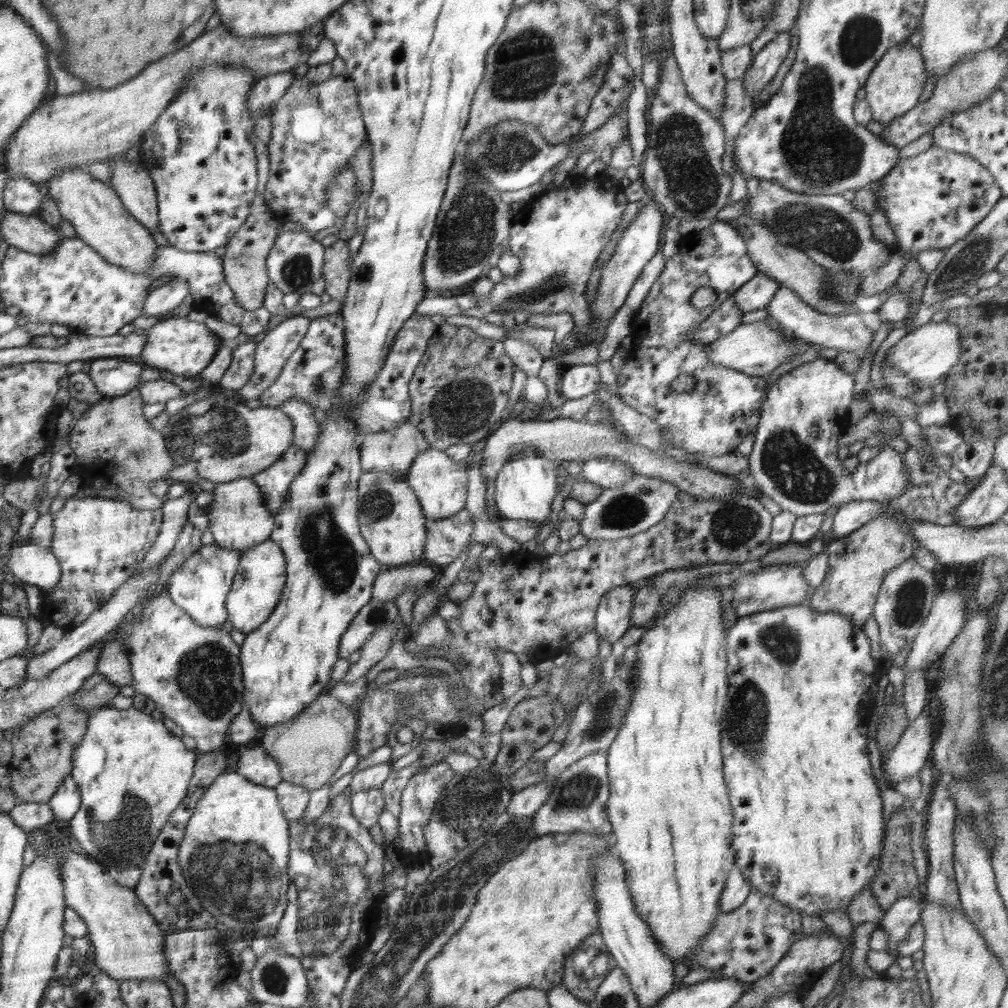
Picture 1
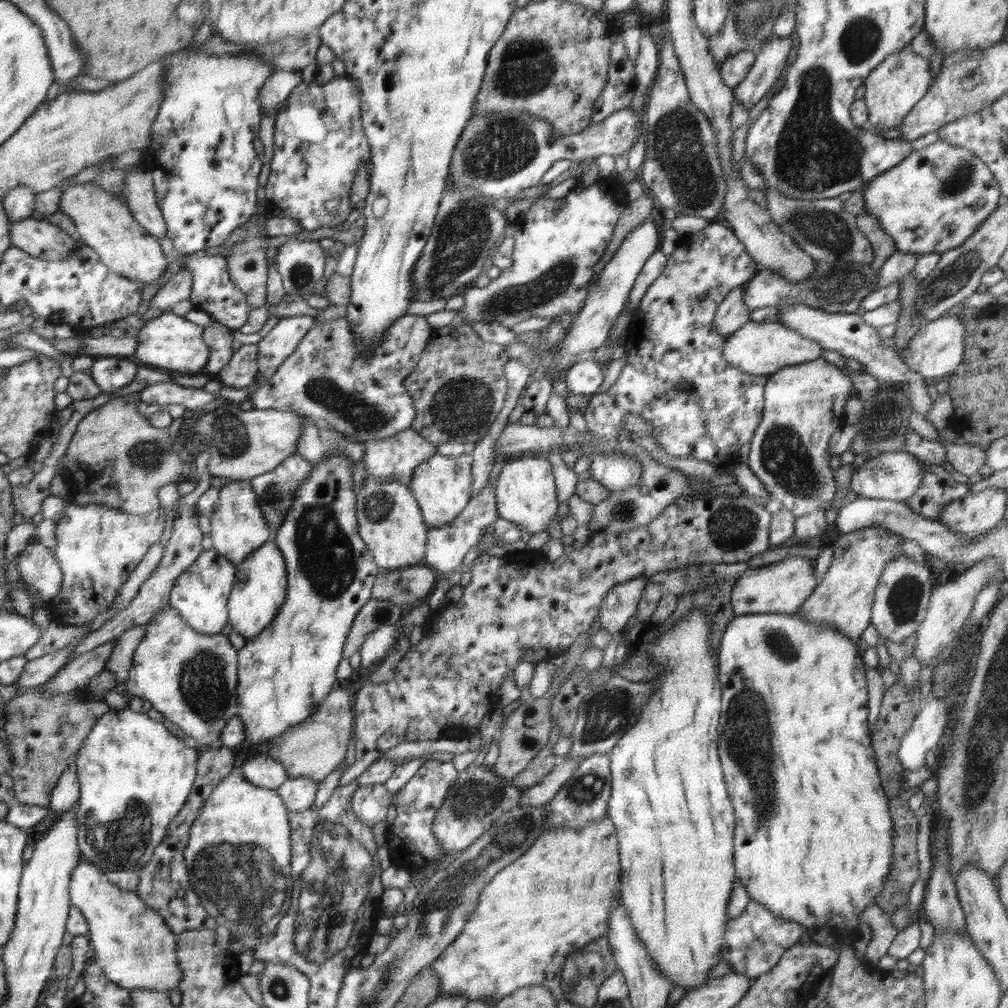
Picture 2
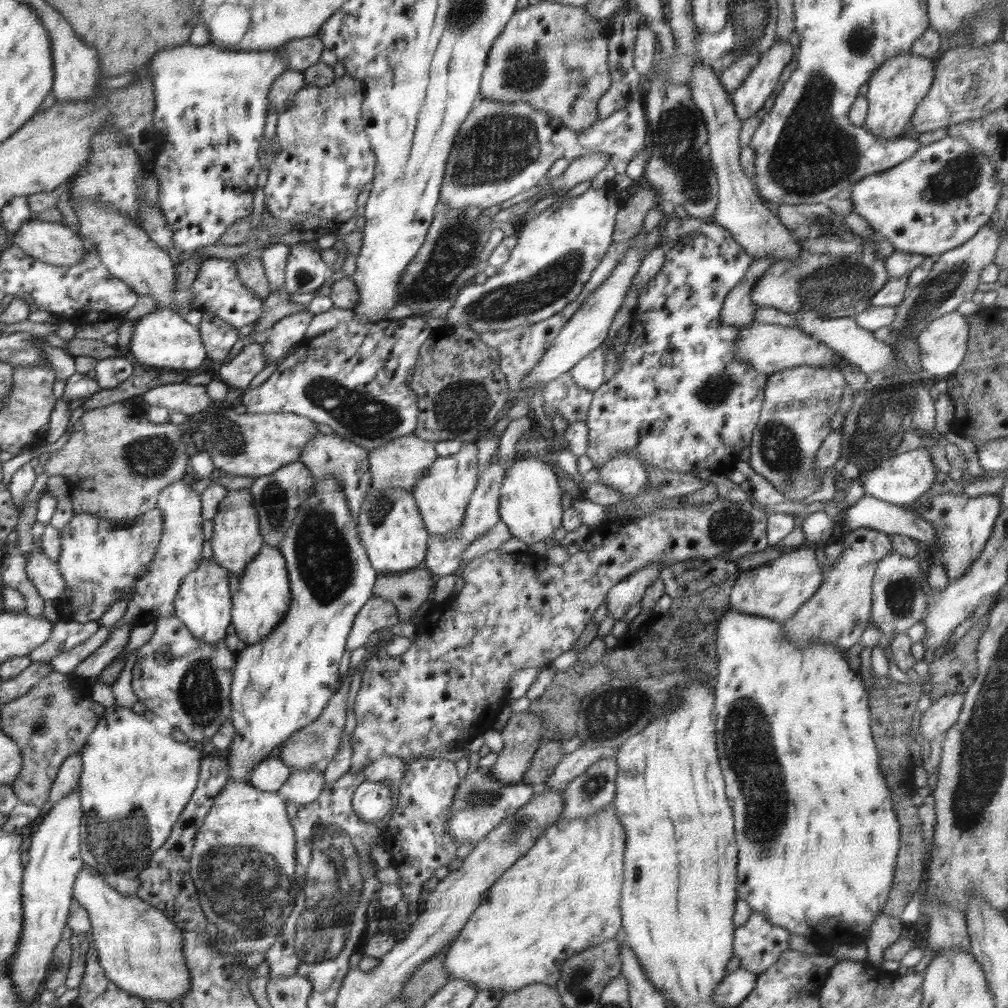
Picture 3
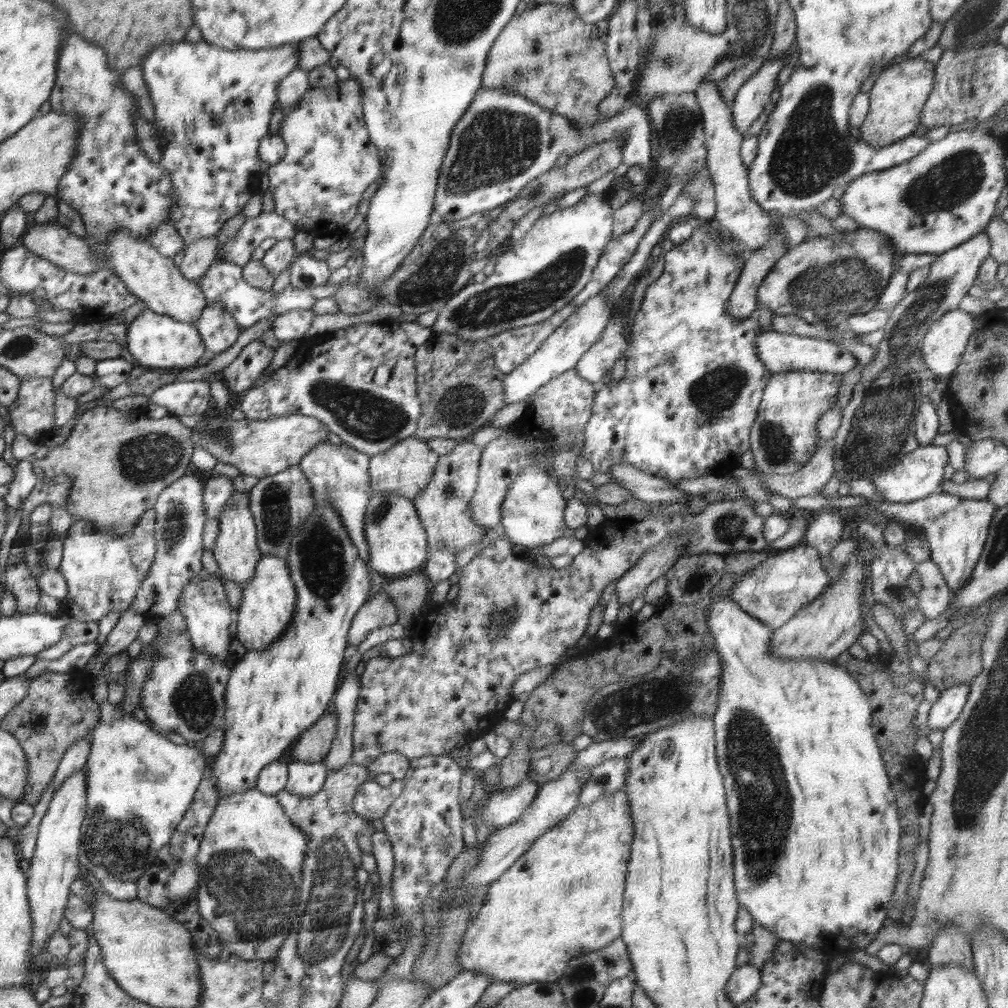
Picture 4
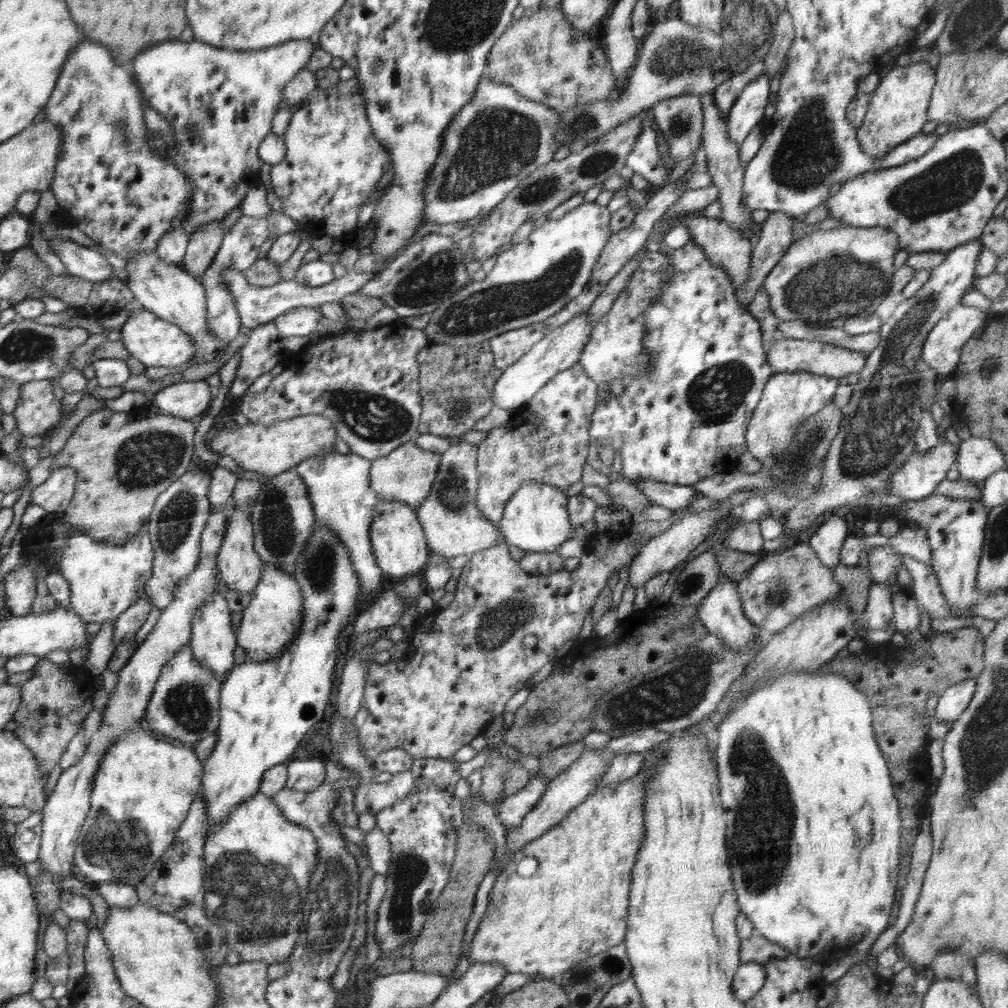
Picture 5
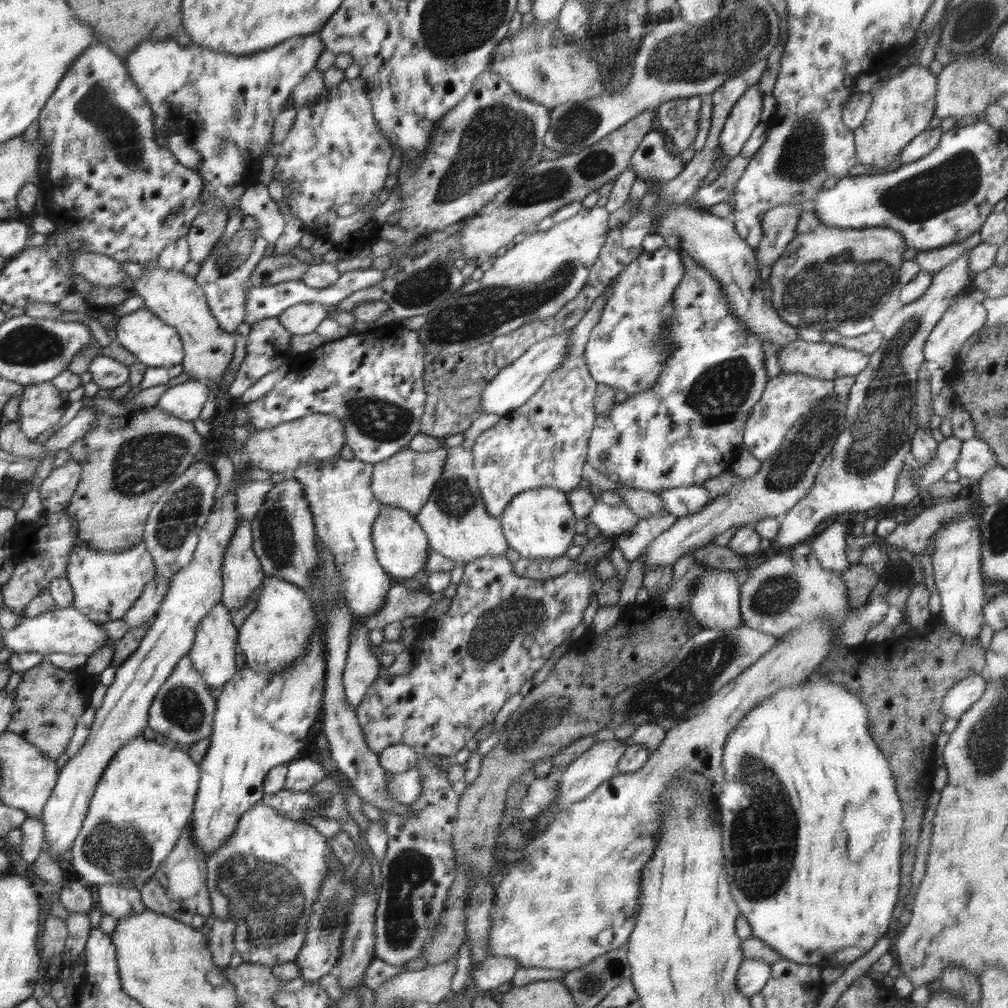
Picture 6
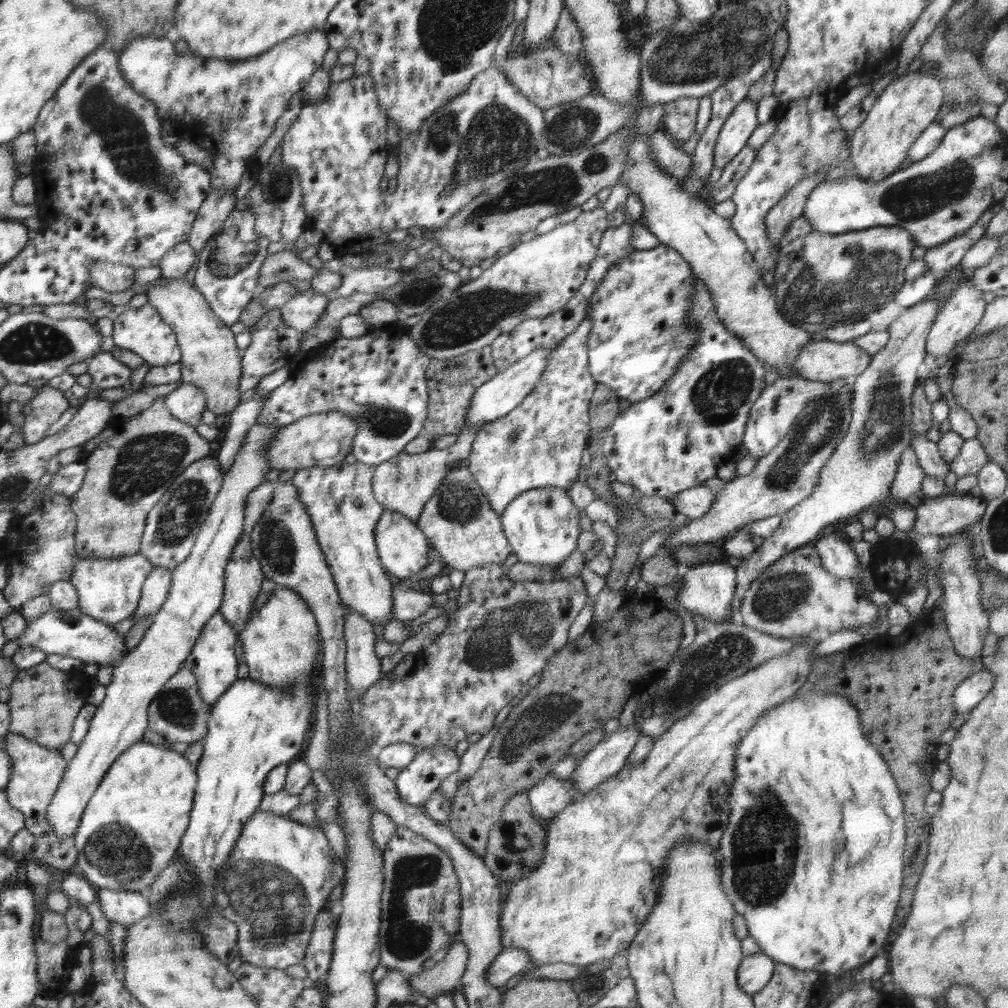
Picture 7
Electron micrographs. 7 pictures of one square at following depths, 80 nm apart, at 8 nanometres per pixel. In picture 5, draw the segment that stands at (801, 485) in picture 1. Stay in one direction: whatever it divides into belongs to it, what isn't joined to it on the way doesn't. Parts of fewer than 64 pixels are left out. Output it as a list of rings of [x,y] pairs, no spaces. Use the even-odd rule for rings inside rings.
[[[809,372],[776,373],[766,381],[759,403],[749,420],[745,441],[747,451],[759,460],[764,469],[779,465],[788,455],[795,430],[821,408],[833,402],[838,381],[831,376]],[[945,440],[926,452],[913,452],[905,464],[889,478],[889,491],[891,494],[904,497],[906,501],[920,500],[932,495],[938,484],[946,479],[946,472],[955,467],[957,449],[958,446]]]

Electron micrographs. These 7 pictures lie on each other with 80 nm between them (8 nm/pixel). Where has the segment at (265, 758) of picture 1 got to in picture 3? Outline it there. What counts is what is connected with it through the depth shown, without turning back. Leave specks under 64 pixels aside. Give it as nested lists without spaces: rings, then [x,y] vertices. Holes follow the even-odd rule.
[[[267,757],[251,770],[248,782],[264,792],[277,792],[288,780],[291,771],[277,757]]]

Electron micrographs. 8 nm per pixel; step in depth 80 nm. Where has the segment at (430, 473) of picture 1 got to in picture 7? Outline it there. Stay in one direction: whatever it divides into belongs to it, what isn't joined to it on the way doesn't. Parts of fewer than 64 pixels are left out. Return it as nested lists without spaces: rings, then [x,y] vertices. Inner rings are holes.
[[[460,458],[451,467],[438,490],[424,505],[416,524],[429,538],[431,548],[440,554],[450,570],[468,571],[492,563],[504,563],[513,553],[501,523],[489,500],[469,471],[469,459]]]

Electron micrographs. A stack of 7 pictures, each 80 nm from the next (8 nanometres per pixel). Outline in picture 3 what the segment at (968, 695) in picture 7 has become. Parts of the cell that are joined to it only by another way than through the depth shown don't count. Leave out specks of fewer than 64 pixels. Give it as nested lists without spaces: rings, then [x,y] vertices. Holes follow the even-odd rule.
[[[954,692],[933,701],[932,705],[922,714],[920,734],[930,743],[944,736],[954,726],[964,702],[963,694]]]

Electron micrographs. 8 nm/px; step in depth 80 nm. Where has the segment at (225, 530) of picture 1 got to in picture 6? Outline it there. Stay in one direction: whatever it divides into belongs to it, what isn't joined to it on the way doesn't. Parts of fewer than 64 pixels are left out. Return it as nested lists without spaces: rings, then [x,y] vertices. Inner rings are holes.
[[[240,519],[235,536],[223,558],[222,603],[228,612],[237,612],[247,604],[254,590],[262,584],[263,564],[254,552],[251,523]]]

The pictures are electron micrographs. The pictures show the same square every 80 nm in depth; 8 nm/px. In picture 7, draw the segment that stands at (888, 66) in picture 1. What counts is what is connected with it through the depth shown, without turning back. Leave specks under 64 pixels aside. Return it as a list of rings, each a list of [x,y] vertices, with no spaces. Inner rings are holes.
[[[908,73],[892,81],[877,95],[866,119],[851,133],[850,160],[854,164],[855,176],[862,180],[884,180],[900,168],[908,151],[927,126],[935,123],[942,108],[944,91],[940,78],[928,73]]]

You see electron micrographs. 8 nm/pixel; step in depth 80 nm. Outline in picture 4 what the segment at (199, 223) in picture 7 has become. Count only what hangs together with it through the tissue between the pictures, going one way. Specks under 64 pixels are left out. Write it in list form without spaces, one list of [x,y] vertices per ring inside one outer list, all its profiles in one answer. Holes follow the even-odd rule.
[[[217,236],[208,238],[199,238],[187,248],[184,248],[184,257],[179,268],[183,275],[191,281],[197,282],[209,266],[218,258],[216,252],[219,250],[220,244],[218,243]]]

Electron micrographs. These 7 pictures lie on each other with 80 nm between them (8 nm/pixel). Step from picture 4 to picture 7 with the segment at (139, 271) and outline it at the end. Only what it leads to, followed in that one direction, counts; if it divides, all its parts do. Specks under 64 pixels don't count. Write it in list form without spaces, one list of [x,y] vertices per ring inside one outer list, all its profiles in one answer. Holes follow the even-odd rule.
[[[161,276],[158,279],[166,279],[165,285],[156,285],[156,281],[150,282],[152,285],[146,292],[148,303],[150,303],[158,312],[163,320],[171,325],[178,337],[179,348],[182,350],[181,364],[181,381],[188,384],[196,384],[205,392],[205,403],[208,410],[215,416],[231,413],[238,402],[240,402],[239,382],[243,376],[242,353],[239,351],[235,335],[228,325],[216,316],[215,311],[211,308],[207,297],[199,291],[195,285],[190,285],[186,278],[165,278]]]

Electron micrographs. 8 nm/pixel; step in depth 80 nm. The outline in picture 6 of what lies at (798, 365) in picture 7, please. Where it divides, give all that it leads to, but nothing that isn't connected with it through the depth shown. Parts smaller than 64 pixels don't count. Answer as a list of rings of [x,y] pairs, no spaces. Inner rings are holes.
[[[798,339],[785,344],[777,352],[777,360],[784,373],[802,373],[806,376],[826,380],[860,374],[869,363],[869,355],[860,350],[850,350],[850,348],[844,347],[824,341],[810,342]]]

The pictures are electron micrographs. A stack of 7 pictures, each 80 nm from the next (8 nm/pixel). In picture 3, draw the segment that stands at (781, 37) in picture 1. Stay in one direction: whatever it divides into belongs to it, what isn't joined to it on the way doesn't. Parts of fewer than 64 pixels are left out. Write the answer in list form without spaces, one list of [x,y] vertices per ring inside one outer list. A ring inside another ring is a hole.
[[[776,40],[766,52],[760,55],[752,73],[749,73],[746,81],[731,96],[737,121],[744,123],[764,107],[782,73],[787,73],[786,64],[792,60],[793,54],[794,48],[788,40]]]

